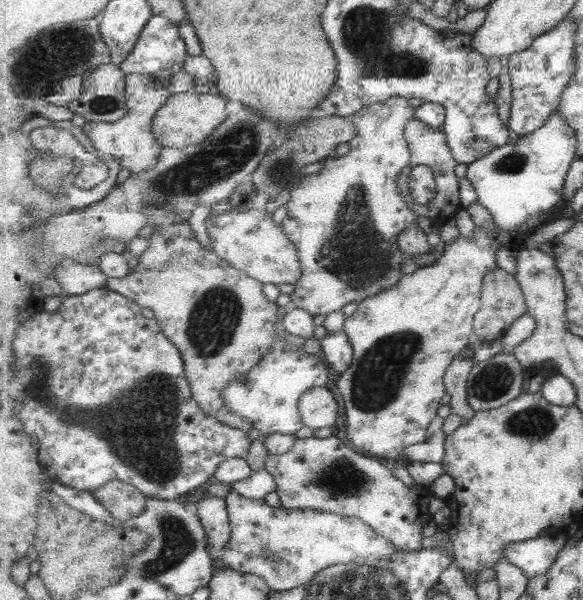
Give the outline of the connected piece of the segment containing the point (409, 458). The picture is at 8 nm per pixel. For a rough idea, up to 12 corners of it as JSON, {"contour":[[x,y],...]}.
{"contour":[[445,417],[429,426],[429,438],[405,449],[407,462],[442,463]]}

